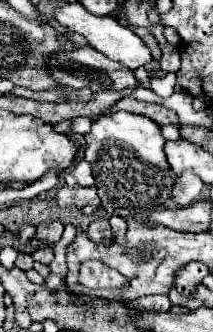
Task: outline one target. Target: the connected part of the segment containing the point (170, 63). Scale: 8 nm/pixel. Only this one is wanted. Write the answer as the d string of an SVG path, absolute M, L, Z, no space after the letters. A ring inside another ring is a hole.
M158 24L156 28L152 28L152 33L154 34L162 51L162 57L159 61L160 69L176 73L181 64L180 52L176 47L171 46L166 41L163 31L164 26L161 24Z

